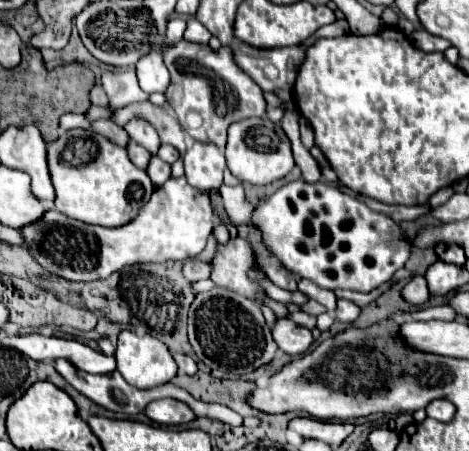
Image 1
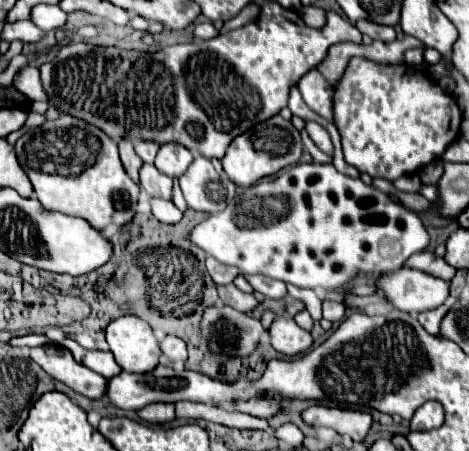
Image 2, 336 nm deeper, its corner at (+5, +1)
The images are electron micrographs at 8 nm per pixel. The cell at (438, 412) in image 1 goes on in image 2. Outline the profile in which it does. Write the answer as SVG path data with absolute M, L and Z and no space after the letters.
M428 401L414 413L410 429L412 431L430 431L430 429L438 429L442 423L444 423L442 405L436 401Z

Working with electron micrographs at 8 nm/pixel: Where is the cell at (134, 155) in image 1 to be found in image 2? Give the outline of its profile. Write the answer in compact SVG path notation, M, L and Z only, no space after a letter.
M142 165L140 183L150 197L160 197L160 199L168 199L168 201L172 199L174 179L160 173L154 165Z

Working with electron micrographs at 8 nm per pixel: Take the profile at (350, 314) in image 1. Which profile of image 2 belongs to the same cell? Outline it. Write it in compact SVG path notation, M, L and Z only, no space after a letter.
M332 301L322 303L322 313L324 313L324 319L328 319L328 321L342 321L344 311L346 311L346 307L342 303L332 303Z

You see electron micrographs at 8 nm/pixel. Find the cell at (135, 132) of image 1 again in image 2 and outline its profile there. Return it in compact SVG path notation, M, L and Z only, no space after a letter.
M136 141L134 143L134 151L144 163L154 163L158 149L160 149L160 145L156 145L154 141Z

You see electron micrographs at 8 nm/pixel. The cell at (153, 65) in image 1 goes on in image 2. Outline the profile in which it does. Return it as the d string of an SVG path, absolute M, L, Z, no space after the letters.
M208 21L208 23L200 23L200 25L196 25L194 35L200 37L200 39L210 39L210 37L216 37L216 35L218 35L218 29Z

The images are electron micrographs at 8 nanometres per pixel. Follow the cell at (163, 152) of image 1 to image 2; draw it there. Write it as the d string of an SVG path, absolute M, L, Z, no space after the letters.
M166 143L160 147L160 151L156 155L156 167L158 167L158 171L166 173L168 177L178 179L188 169L192 159L194 159L194 155L188 149L184 149L184 145Z

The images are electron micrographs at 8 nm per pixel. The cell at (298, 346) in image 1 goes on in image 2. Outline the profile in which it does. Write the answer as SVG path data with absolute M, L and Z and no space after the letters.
M278 317L272 327L268 329L270 333L270 343L272 347L288 357L294 357L298 353L304 353L312 345L312 337L306 329L298 327L294 319L290 317Z

